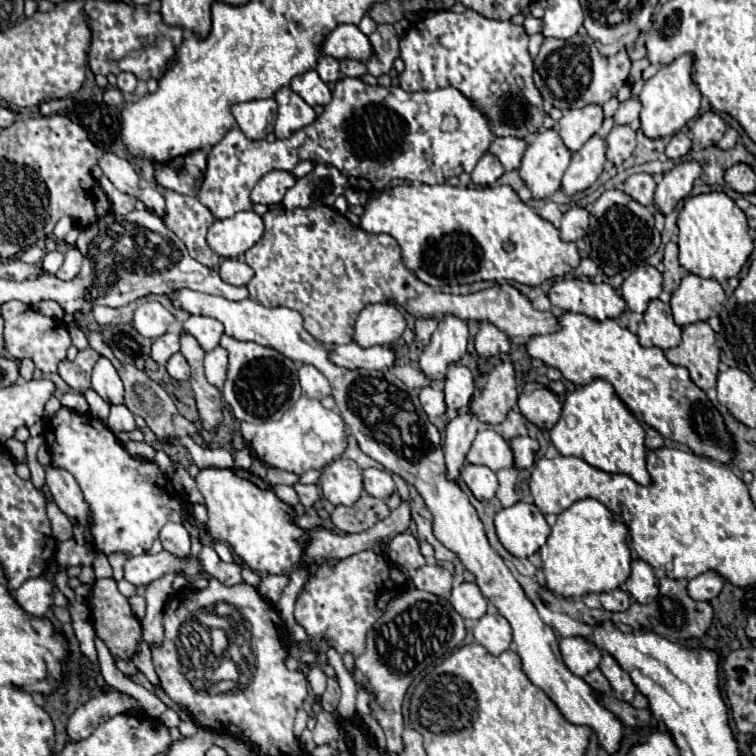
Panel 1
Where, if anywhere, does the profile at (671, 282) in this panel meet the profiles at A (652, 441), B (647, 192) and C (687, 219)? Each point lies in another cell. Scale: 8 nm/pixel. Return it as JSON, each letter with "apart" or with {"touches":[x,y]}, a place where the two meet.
{"A":"apart","B":"apart","C":{"touches":[678,256]}}

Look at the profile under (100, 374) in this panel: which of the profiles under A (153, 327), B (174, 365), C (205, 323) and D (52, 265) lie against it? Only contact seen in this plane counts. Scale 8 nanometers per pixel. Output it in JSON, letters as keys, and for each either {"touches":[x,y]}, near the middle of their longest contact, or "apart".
{"A":"apart","B":"apart","C":"apart","D":"apart"}

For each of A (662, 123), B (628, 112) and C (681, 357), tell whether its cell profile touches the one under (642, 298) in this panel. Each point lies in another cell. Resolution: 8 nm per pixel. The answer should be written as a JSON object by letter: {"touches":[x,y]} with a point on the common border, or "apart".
{"A":"apart","B":"apart","C":"apart"}

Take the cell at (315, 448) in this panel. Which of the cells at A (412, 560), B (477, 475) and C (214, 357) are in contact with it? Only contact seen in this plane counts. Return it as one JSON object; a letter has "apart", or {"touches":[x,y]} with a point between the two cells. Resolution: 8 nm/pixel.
{"A":"apart","B":"apart","C":"apart"}

